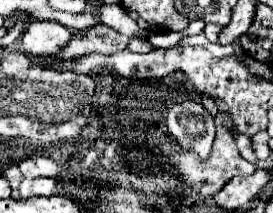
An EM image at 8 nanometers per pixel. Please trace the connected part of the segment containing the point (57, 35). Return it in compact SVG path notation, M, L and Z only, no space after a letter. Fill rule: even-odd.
M32 21L24 35L24 53L28 59L36 61L38 57L50 55L60 45L70 39L70 31L56 21Z

